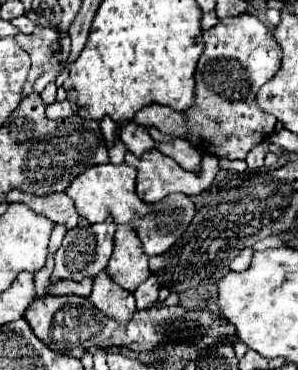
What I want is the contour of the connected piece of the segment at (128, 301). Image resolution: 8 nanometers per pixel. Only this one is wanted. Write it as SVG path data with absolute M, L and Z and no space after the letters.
M101 271L101 275L93 277L93 291L89 299L101 313L117 319L119 323L127 323L137 311L133 293L117 285L107 271Z

